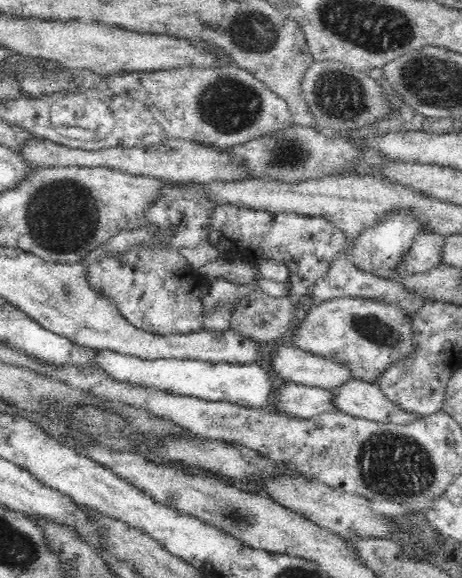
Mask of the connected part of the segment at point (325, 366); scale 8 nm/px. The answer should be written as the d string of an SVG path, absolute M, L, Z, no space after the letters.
M296 345L280 346L272 358L272 370L288 383L304 386L336 388L352 379L348 367L334 359L302 350Z

